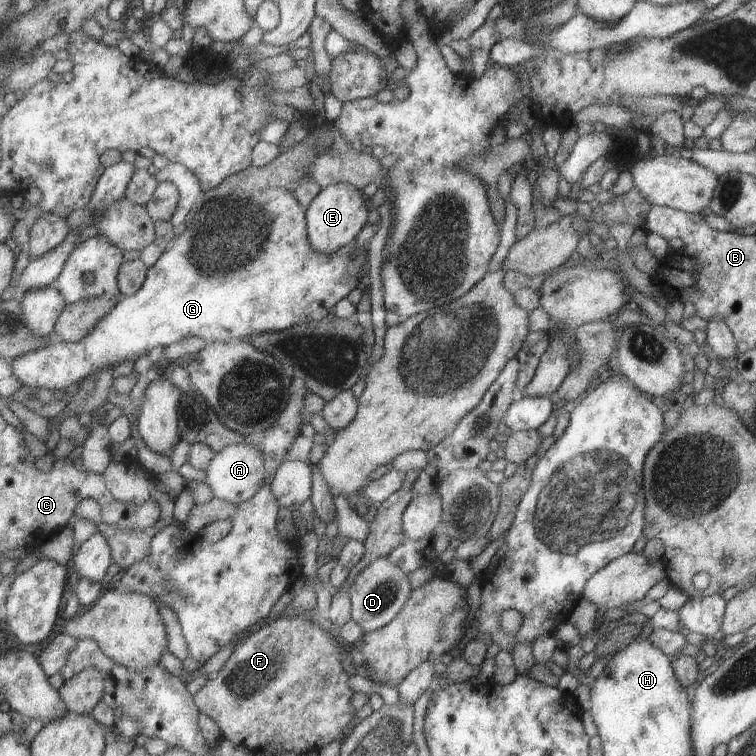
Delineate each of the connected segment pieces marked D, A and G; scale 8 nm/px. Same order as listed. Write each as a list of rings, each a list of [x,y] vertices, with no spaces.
[[[379,556],[373,562],[369,562],[369,566],[361,570],[349,585],[347,591],[350,598],[350,618],[361,627],[364,633],[377,630],[395,618],[395,614],[409,598],[411,590],[403,570],[399,570],[393,562],[389,564],[386,556],[383,558]]]
[[[254,441],[231,444],[218,450],[204,471],[204,483],[211,490],[213,497],[237,505],[257,494],[261,485],[264,484],[263,480],[267,477],[265,470],[263,470],[261,450],[259,450],[258,442]]]
[[[265,187],[261,190],[239,190],[239,192],[234,190],[231,194],[227,194],[227,196],[207,200],[207,202],[194,208],[191,214],[189,222],[176,229],[176,235],[173,237],[170,247],[159,256],[153,266],[147,269],[143,284],[135,294],[131,296],[120,295],[119,302],[113,306],[113,310],[110,310],[109,314],[104,314],[103,318],[93,326],[93,330],[90,330],[89,334],[86,334],[85,338],[79,340],[79,342],[74,343],[57,339],[42,349],[26,352],[17,358],[9,360],[8,363],[13,376],[23,386],[49,390],[64,390],[65,386],[71,386],[71,384],[77,384],[77,382],[80,383],[81,380],[85,380],[95,370],[111,368],[111,366],[115,367],[121,362],[125,362],[125,360],[135,361],[140,356],[143,356],[143,354],[147,354],[155,346],[161,346],[163,349],[168,344],[180,343],[187,336],[199,336],[199,338],[203,338],[207,343],[234,342],[241,341],[243,338],[247,338],[247,336],[253,336],[253,334],[259,334],[259,332],[285,330],[285,328],[295,326],[295,324],[319,321],[324,317],[330,317],[331,308],[334,304],[359,284],[358,276],[360,274],[363,276],[369,270],[369,259],[365,257],[367,246],[353,250],[354,248],[350,245],[344,250],[337,250],[333,254],[321,254],[321,252],[317,254],[317,252],[313,252],[313,248],[309,246],[307,240],[305,209],[299,204],[294,194],[283,187]]]

